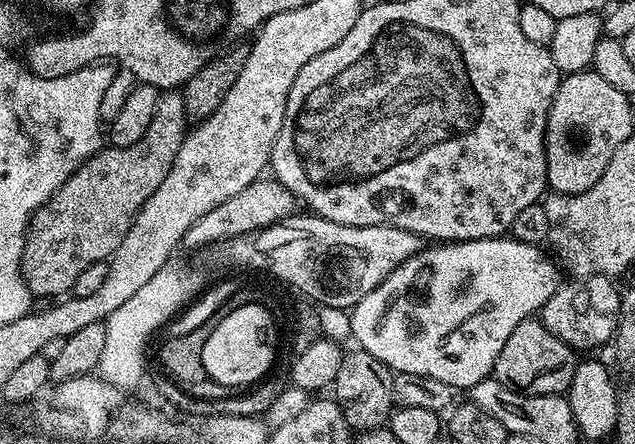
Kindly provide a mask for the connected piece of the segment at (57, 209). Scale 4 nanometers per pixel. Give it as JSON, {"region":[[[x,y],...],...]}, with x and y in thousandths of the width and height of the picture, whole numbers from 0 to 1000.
{"region":[[[257,205],[249,218],[249,245],[239,266],[239,277],[235,279],[233,295],[228,297],[227,311],[220,311],[220,320],[213,320],[209,329],[202,329],[200,333],[167,329],[156,338],[150,351],[140,351],[140,356],[110,394],[107,410],[101,410],[101,419],[94,419],[94,428],[88,428],[76,455],[69,455],[54,475],[54,484],[47,491],[47,509],[41,518],[41,552],[35,565],[35,624],[44,644],[49,669],[102,669],[106,660],[115,651],[120,626],[126,626],[126,615],[129,615],[131,608],[139,608],[139,599],[145,599],[145,590],[157,590],[159,586],[172,588],[173,574],[183,563],[183,554],[189,554],[189,545],[195,545],[195,527],[202,527],[202,518],[208,509],[214,482],[227,464],[227,455],[233,446],[239,446],[239,437],[246,437],[246,428],[252,428],[252,410],[258,410],[258,401],[265,401],[265,383],[271,383],[271,365],[277,365],[277,347],[283,347],[283,329],[290,320],[294,295],[296,273],[293,266],[293,250],[290,248],[290,221],[287,218],[285,205]]]}

